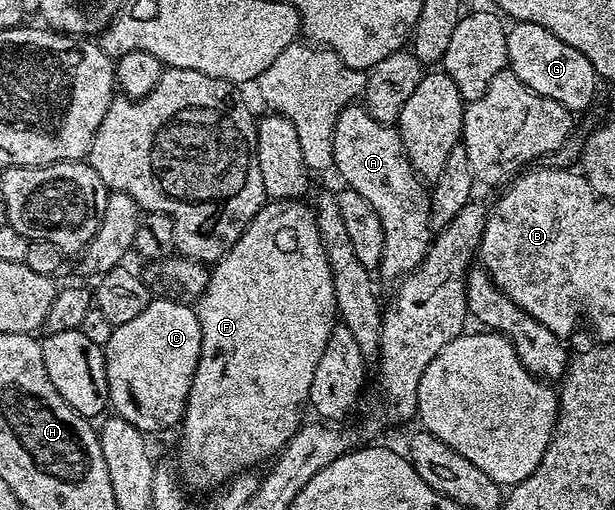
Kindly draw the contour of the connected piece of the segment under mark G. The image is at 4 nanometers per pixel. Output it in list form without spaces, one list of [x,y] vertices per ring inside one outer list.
[[[515,23],[508,30],[507,66],[529,89],[557,101],[572,113],[585,110],[595,99],[597,76],[589,57],[536,23]]]

